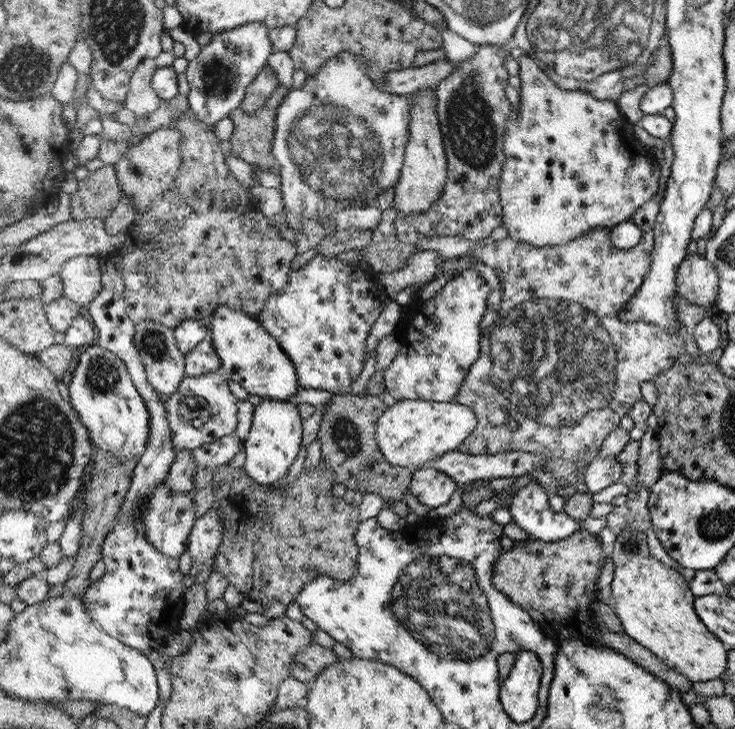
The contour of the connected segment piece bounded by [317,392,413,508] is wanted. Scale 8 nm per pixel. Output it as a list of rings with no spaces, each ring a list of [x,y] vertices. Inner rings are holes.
[[[348,392],[344,395],[336,394],[324,405],[317,439],[321,444],[321,460],[334,471],[334,482],[342,482],[346,488],[358,490],[362,494],[378,493],[388,508],[404,500],[404,494],[411,484],[413,469],[388,462],[375,440],[376,425],[388,408],[382,396],[365,393],[352,395]]]

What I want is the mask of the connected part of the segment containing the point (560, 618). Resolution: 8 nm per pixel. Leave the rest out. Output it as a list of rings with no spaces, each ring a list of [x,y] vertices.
[[[582,528],[568,539],[547,543],[540,539],[513,540],[511,549],[504,550],[494,562],[492,583],[504,592],[512,602],[520,605],[532,620],[540,625],[544,635],[555,641],[558,646],[562,642],[575,639],[592,647],[610,648],[623,656],[631,658],[636,664],[643,666],[647,672],[655,674],[660,680],[684,693],[694,688],[693,683],[682,674],[672,671],[664,665],[654,653],[642,644],[638,644],[630,636],[600,629],[594,623],[591,604],[597,601],[598,578],[608,554],[604,552],[599,538]]]

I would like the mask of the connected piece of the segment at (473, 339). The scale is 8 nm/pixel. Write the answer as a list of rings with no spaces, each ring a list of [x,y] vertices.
[[[468,268],[454,273],[429,302],[423,302],[418,292],[420,290],[403,298],[404,313],[394,332],[400,348],[384,371],[384,391],[397,401],[450,402],[480,354],[480,322],[489,306],[487,301],[492,291],[478,270]]]

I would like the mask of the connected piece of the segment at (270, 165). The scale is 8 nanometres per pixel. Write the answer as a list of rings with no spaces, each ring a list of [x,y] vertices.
[[[278,85],[262,109],[256,110],[256,112],[244,112],[242,108],[238,107],[230,112],[234,130],[232,138],[228,139],[226,145],[231,155],[247,161],[258,169],[280,174],[276,169],[276,157],[272,152],[272,142],[275,140],[276,112],[279,111],[280,104],[283,103],[287,92],[288,90],[284,86]]]

